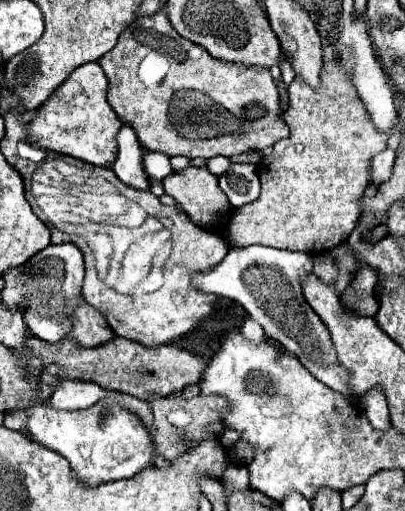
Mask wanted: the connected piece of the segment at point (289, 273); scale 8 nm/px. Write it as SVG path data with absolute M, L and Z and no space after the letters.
M263 245L249 247L231 247L221 263L213 269L199 271L191 275L191 285L197 291L213 293L243 305L243 309L263 327L265 335L281 343L289 353L293 353L307 371L311 371L323 385L351 399L351 385L347 385L347 371L337 363L333 341L327 333L327 327L315 311L307 305L301 293L299 279L305 273L311 273L313 257L309 253L281 251Z

